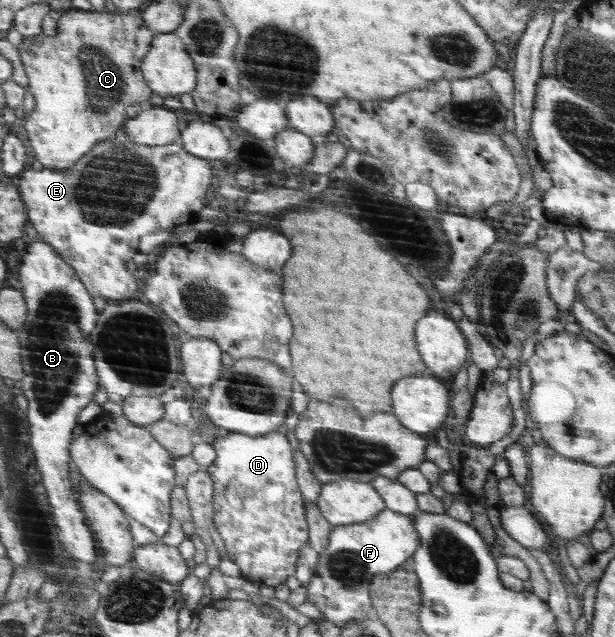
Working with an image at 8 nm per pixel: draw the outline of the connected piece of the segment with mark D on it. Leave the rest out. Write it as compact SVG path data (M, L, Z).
M284 432L256 438L230 434L216 438L213 444L218 449L218 458L208 472L215 482L216 526L230 559L239 566L242 577L260 585L279 587L294 574L300 548L309 544L310 539L306 501L298 490L294 470L295 452Z

